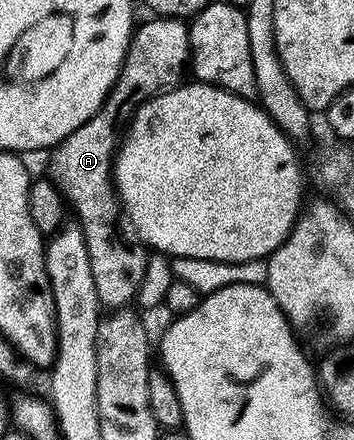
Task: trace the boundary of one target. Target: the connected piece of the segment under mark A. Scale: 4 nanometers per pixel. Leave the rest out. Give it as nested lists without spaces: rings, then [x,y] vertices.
[[[149,16],[142,26],[140,23],[134,29],[119,76],[99,112],[95,112],[87,124],[79,124],[79,128],[75,128],[75,132],[71,132],[71,136],[64,138],[58,146],[52,147],[48,155],[48,173],[53,183],[61,189],[68,209],[77,213],[75,222],[81,227],[83,240],[87,244],[91,276],[95,276],[95,292],[102,307],[109,312],[132,303],[129,301],[140,292],[145,282],[151,257],[145,243],[129,222],[121,199],[117,197],[117,187],[113,185],[113,160],[119,145],[117,125],[121,117],[123,122],[127,111],[134,104],[182,85],[184,78],[181,77],[185,72],[187,74],[189,65],[189,26],[186,21],[181,18]]]

